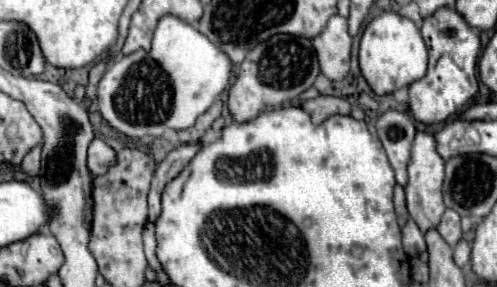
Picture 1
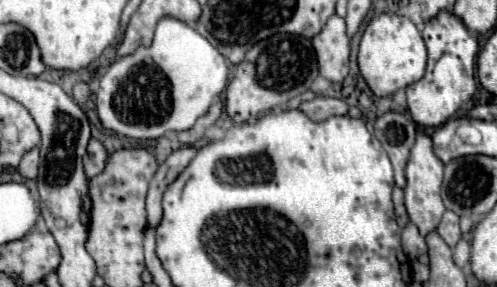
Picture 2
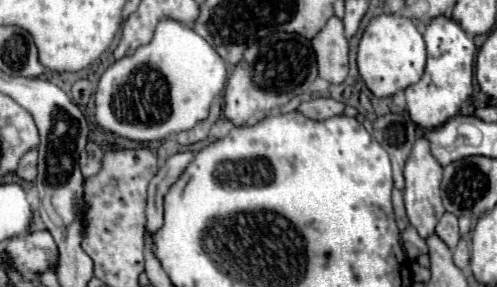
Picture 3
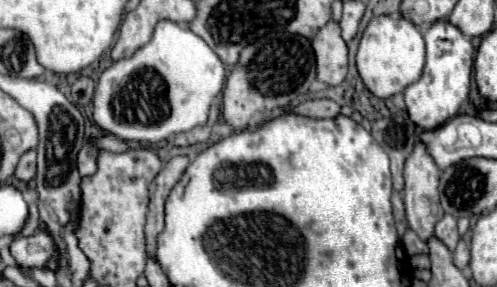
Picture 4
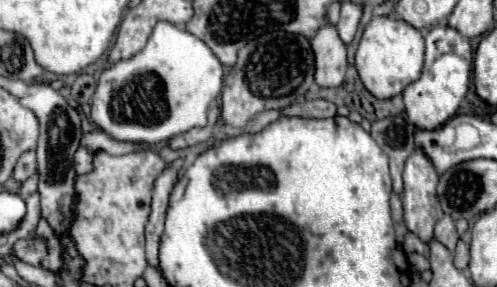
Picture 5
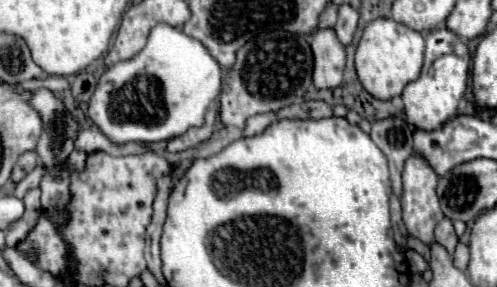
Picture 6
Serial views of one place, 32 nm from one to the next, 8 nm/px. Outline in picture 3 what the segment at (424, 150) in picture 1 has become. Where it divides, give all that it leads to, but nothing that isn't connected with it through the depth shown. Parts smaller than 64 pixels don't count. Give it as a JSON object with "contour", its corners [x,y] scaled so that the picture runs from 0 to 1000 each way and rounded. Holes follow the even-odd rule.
{"contour":[[[841,481],[825,551],[817,557],[813,585],[813,620],[817,620],[817,655],[813,655],[813,711],[817,711],[817,746],[825,780],[837,794],[845,829],[861,829],[873,815],[873,787],[881,780],[885,753],[893,746],[893,725],[885,711],[885,613],[889,613],[889,578],[873,557],[865,537],[865,509],[853,481]]]}

